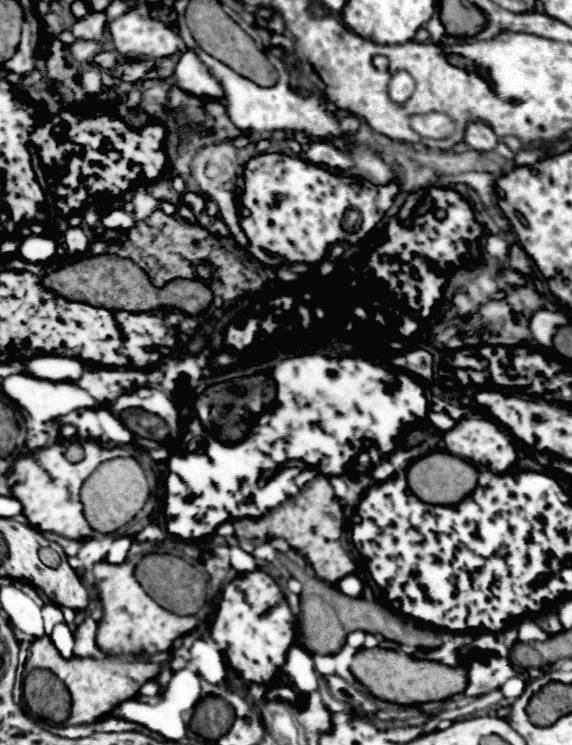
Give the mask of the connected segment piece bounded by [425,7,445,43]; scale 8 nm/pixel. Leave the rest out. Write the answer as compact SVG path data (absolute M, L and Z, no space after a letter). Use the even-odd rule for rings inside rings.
M440 8L436 10L432 18L426 24L425 28L430 33L430 41L432 43L439 43L441 38L445 35L444 26L440 20Z

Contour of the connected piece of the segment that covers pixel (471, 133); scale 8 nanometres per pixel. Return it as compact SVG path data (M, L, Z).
M472 122L468 124L468 130L466 130L466 136L464 136L464 142L472 148L472 150L478 150L478 152L490 152L496 148L498 144L498 136L494 134L494 130L484 124L484 122Z

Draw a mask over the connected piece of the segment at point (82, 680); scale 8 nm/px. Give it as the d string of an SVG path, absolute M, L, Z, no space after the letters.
M42 636L32 642L28 650L28 660L26 660L26 670L32 668L48 668L54 672L68 688L70 698L72 698L72 708L70 708L70 718L66 724L90 724L100 720L102 716L110 714L118 704L124 700L136 698L140 686L148 680L154 680L156 674L160 672L160 664L154 662L126 662L120 656L108 656L104 660L94 660L94 658L62 658L56 646L48 636Z

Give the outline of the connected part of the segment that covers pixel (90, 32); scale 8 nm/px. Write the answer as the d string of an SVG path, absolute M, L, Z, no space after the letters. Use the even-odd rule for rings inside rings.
M90 12L84 20L76 20L72 26L72 34L80 40L94 40L100 42L104 40L106 32L106 14L104 12Z

